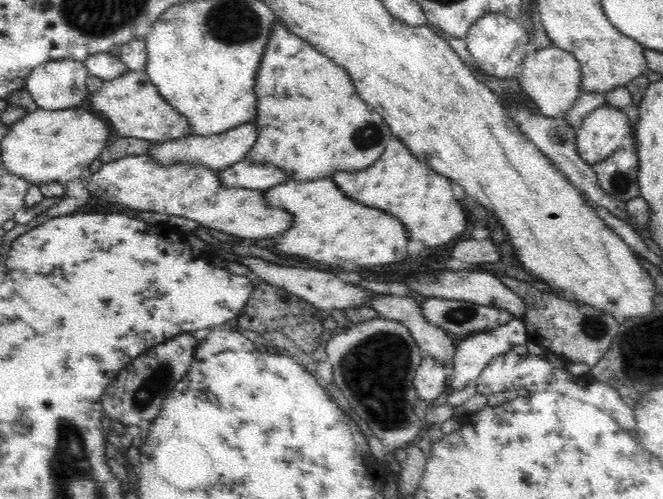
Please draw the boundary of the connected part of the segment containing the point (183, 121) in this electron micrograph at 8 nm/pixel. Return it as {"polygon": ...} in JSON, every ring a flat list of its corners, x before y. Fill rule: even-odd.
{"polygon":[[145,71,126,72,119,78,107,80,102,89,90,96,86,103,104,121,108,121,114,135,146,141,165,141,193,133,188,118,172,108,158,93]]}

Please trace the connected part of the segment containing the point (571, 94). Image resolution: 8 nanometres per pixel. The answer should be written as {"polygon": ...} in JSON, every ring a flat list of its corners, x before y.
{"polygon":[[551,43,546,48,532,46,524,58,520,72,516,75,522,91,528,94,528,99,534,102,542,116,556,119,565,114,580,97,582,72,580,62,571,52,566,52]]}

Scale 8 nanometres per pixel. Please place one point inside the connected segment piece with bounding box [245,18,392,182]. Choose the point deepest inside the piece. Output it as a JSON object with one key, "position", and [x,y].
{"position":[311,122]}

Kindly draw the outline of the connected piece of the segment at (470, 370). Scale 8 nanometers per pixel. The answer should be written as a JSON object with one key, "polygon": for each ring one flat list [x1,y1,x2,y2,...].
{"polygon":[[514,317,508,324,504,324,504,326,498,326,498,328,494,328,494,330,478,332,463,338,462,342,456,347,452,368,449,370,449,375,445,382,445,390,451,390,451,392,454,393,461,388,464,388,469,382,476,381,481,375,483,368,490,362,490,360,495,356,507,353,511,350,514,344,525,345,527,337,528,332,523,319]]}

